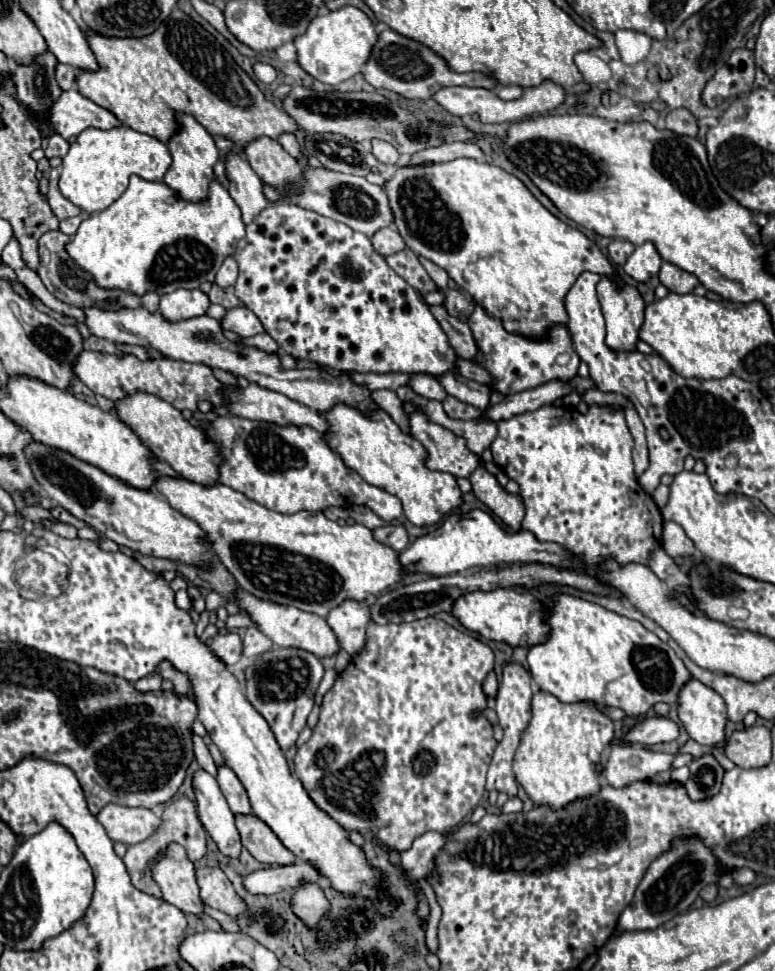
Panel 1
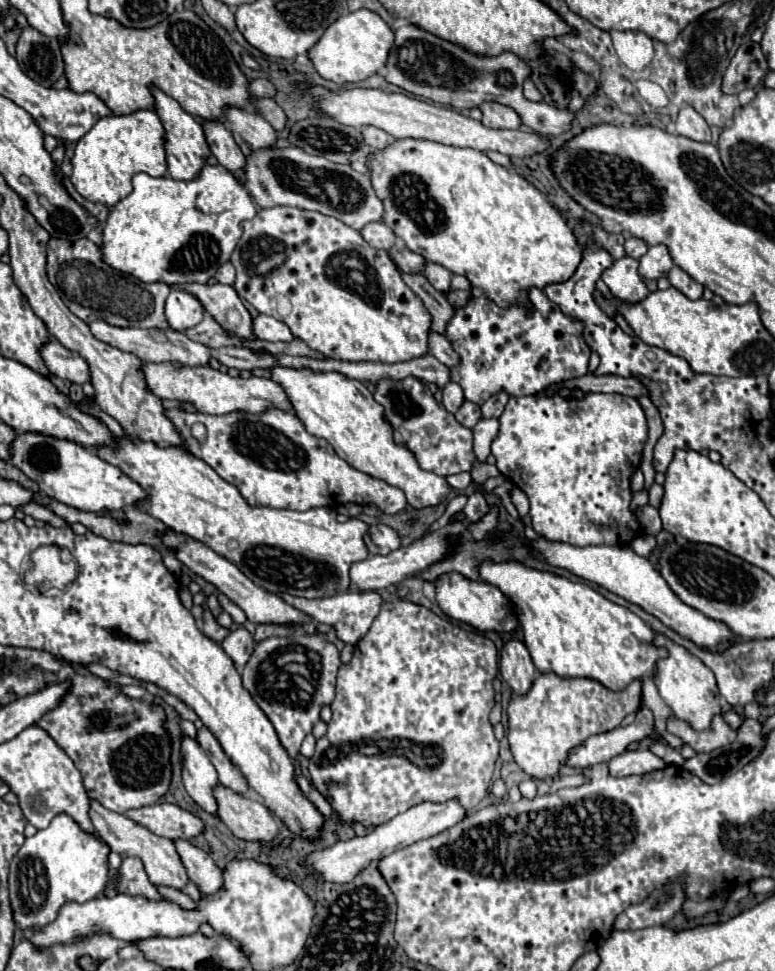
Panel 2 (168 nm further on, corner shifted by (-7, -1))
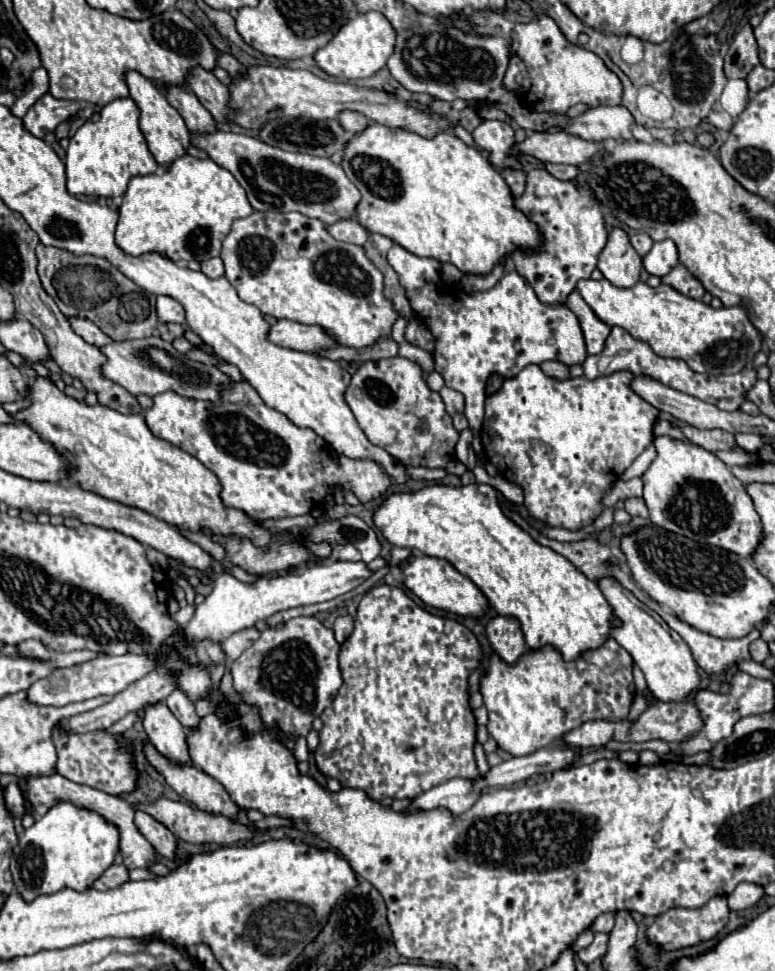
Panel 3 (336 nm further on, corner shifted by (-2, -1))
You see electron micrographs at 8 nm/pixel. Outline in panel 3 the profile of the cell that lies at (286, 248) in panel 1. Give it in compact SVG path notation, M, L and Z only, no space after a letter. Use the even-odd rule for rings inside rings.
M254 211L250 217L236 219L230 235L222 243L220 257L226 267L226 279L234 285L244 303L256 305L264 315L276 319L290 319L302 325L320 325L338 345L354 349L374 345L378 337L390 337L392 325L400 317L394 303L384 295L382 271L366 257L366 251L360 245L330 237L324 221L310 219L302 213Z

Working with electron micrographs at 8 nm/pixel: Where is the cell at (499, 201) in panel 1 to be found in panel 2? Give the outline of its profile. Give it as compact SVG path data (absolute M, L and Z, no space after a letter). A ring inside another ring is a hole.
M397 139L391 145L387 145L385 149L381 149L379 155L381 155L381 161L377 159L375 153L371 153L367 159L367 165L369 165L371 185L377 193L377 197L383 201L383 223L387 227L391 227L391 231L405 241L407 249L423 255L427 261L447 267L451 273L459 273L459 275L465 273L465 277L473 283L473 287L479 287L495 303L499 303L499 305L527 303L527 289L531 289L531 287L543 289L543 285L547 285L547 281L567 281L567 277L571 277L571 273L575 273L575 265L579 265L579 245L575 245L575 235L571 233L571 227L567 225L567 221L539 193L539 189L535 189L525 177L493 163L483 151L455 149L451 145L443 145L443 143L435 143L435 141L427 141L427 139Z

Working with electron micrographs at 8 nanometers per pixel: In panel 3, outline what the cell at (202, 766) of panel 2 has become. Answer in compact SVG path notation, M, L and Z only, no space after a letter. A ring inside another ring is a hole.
M164 703L148 705L142 723L158 753L178 765L192 765L190 753L186 753L186 729Z

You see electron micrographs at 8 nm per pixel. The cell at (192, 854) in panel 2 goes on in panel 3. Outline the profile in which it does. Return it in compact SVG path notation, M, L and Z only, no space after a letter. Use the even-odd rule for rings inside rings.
M136 811L134 823L140 829L140 833L154 845L156 853L160 853L162 857L170 861L176 859L176 837L162 823L158 823L154 817L142 811Z

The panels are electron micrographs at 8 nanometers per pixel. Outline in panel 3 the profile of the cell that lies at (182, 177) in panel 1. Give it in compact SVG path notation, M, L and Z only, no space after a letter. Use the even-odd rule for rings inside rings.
M130 71L126 73L126 83L130 89L130 97L136 101L138 109L140 109L140 129L146 135L148 147L152 151L152 155L156 157L156 161L168 169L178 157L186 155L188 149L192 145L190 141L190 131L184 123L184 119L180 117L180 113L168 103L168 99L162 95L162 91L146 77L142 77L138 71Z

